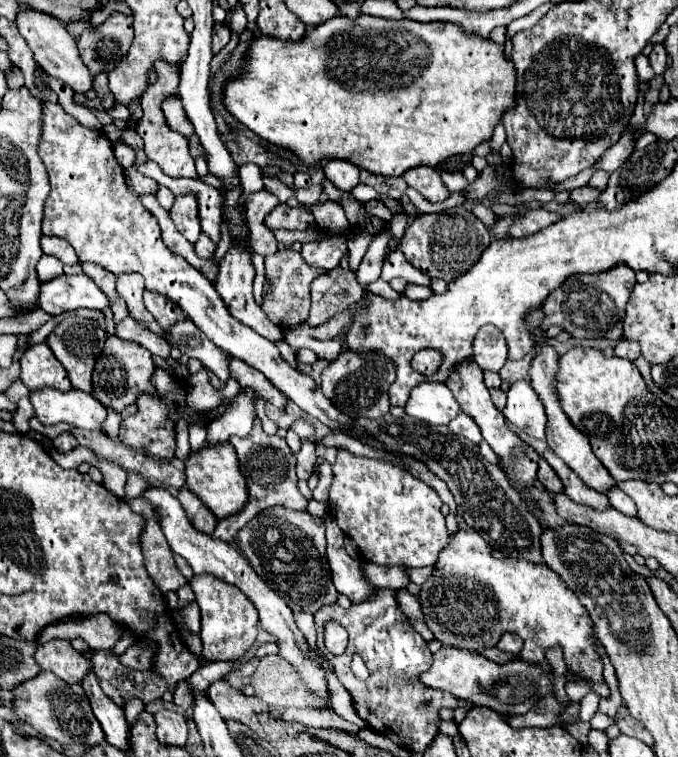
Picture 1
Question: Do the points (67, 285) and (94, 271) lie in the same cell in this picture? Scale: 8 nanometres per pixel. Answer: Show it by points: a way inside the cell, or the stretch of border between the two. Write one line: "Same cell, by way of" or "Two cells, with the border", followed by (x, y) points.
Two cells, with the border (84, 273), (87, 277), (94, 280), (98, 288), (101, 288), (102, 292), (111, 300), (112, 304)

